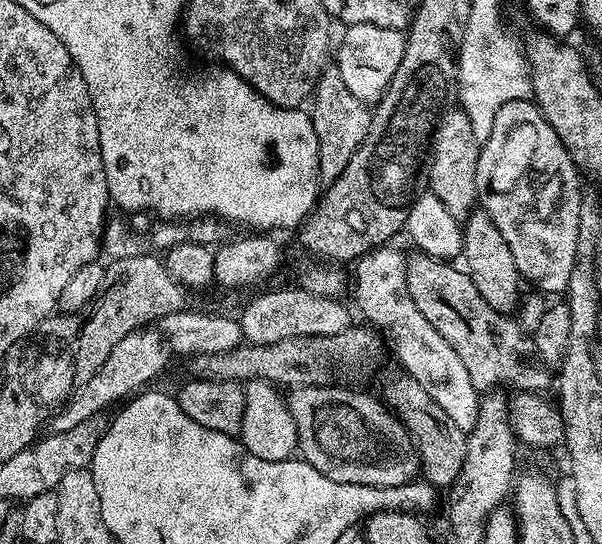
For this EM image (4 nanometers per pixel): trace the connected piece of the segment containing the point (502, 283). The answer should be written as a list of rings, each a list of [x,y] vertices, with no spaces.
[[[482,208],[473,209],[469,217],[464,219],[459,258],[471,284],[479,288],[479,296],[483,296],[483,300],[487,300],[491,308],[508,315],[518,309],[523,298],[523,279],[519,268],[515,268],[515,256],[511,256],[511,248],[507,240],[503,240],[503,232],[495,228],[495,220],[491,220],[488,212]]]

